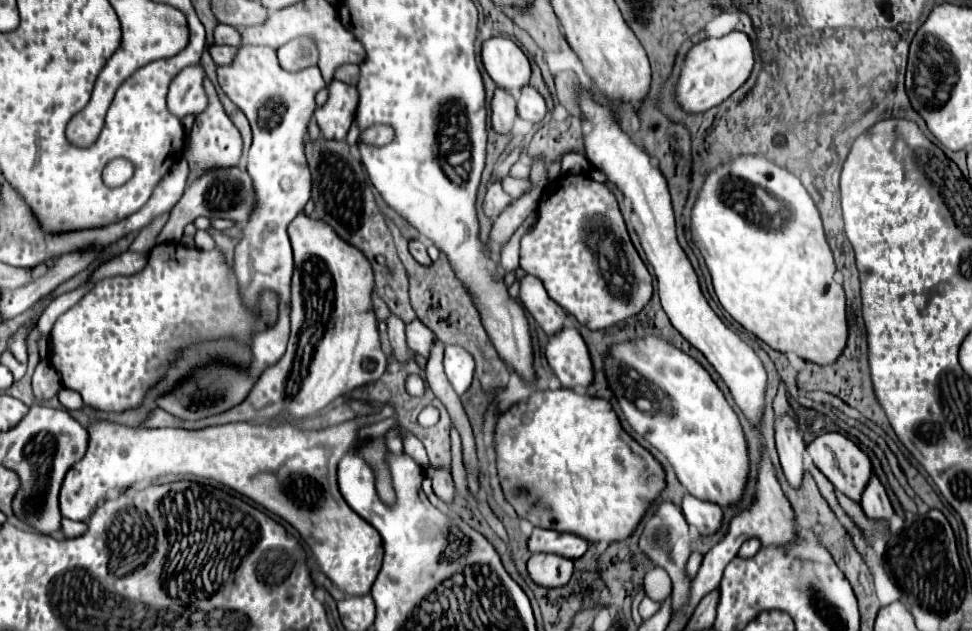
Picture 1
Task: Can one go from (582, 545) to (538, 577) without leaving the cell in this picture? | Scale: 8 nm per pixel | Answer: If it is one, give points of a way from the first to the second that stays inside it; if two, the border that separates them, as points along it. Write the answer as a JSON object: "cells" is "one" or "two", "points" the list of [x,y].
{"cells":"two","points":[[532,555],[538,553],[551,553],[558,554],[559,556],[565,556],[565,558],[570,558],[574,561]]}

